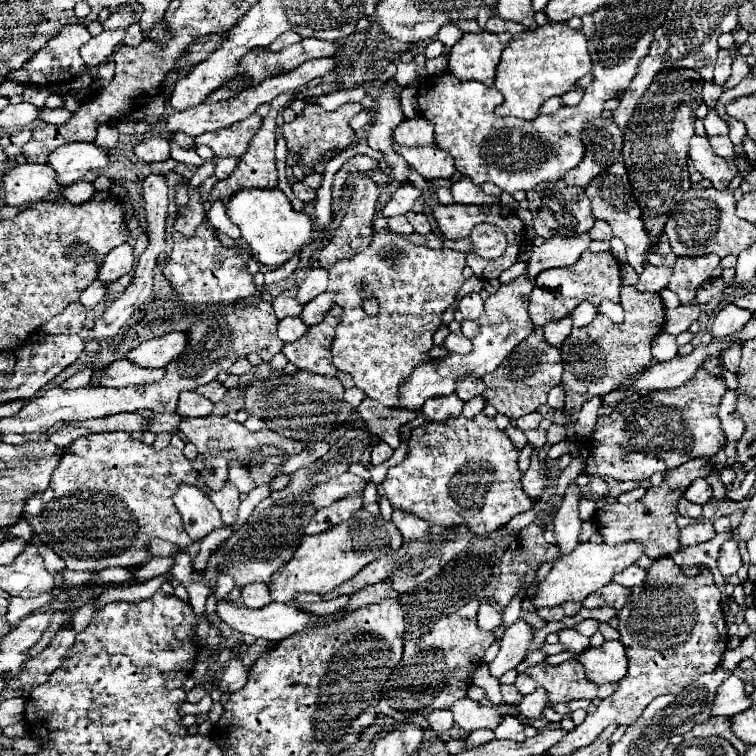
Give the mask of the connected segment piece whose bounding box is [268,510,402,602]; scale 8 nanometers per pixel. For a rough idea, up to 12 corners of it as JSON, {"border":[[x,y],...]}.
{"border":[[358,510],[324,534],[304,536],[268,582],[274,602],[328,594],[402,536]]}

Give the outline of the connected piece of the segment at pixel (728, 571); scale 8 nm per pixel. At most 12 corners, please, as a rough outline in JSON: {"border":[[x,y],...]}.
{"border":[[724,542],[718,568],[722,576],[736,574],[742,566],[738,542]]}

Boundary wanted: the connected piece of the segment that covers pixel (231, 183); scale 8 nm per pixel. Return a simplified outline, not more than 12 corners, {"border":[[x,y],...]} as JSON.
{"border":[[292,90],[270,104],[260,130],[226,180],[218,180],[208,204],[228,204],[240,188],[274,188],[276,116]]}

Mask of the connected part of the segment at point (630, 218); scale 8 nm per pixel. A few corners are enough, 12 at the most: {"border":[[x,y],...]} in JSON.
{"border":[[622,162],[586,188],[592,216],[626,244],[644,272],[652,238]]}

